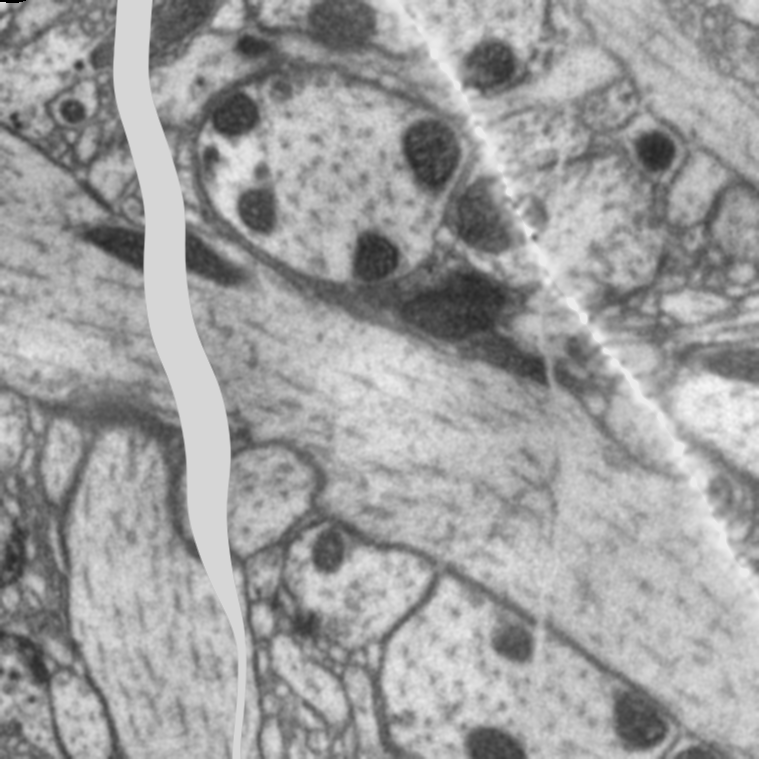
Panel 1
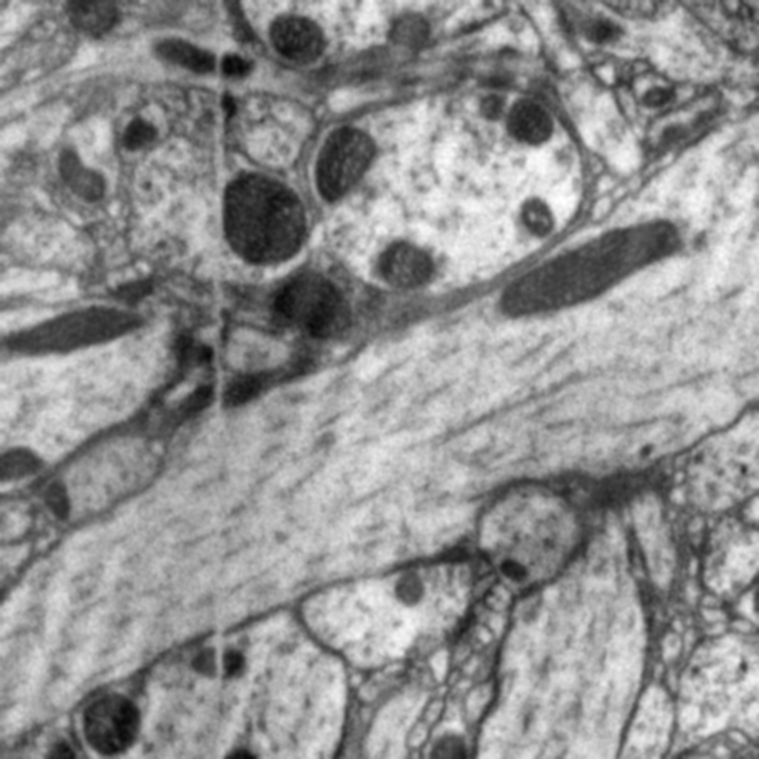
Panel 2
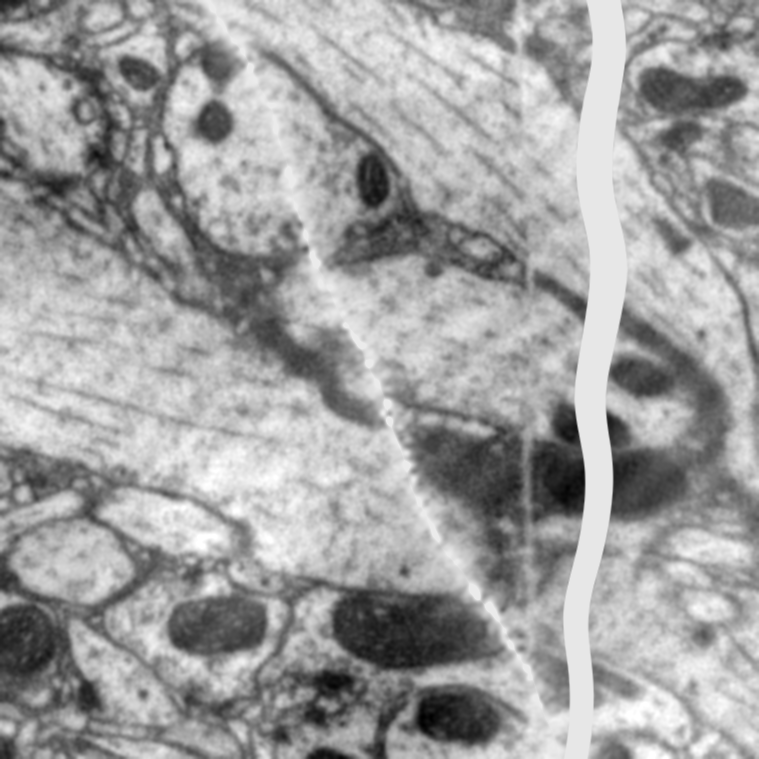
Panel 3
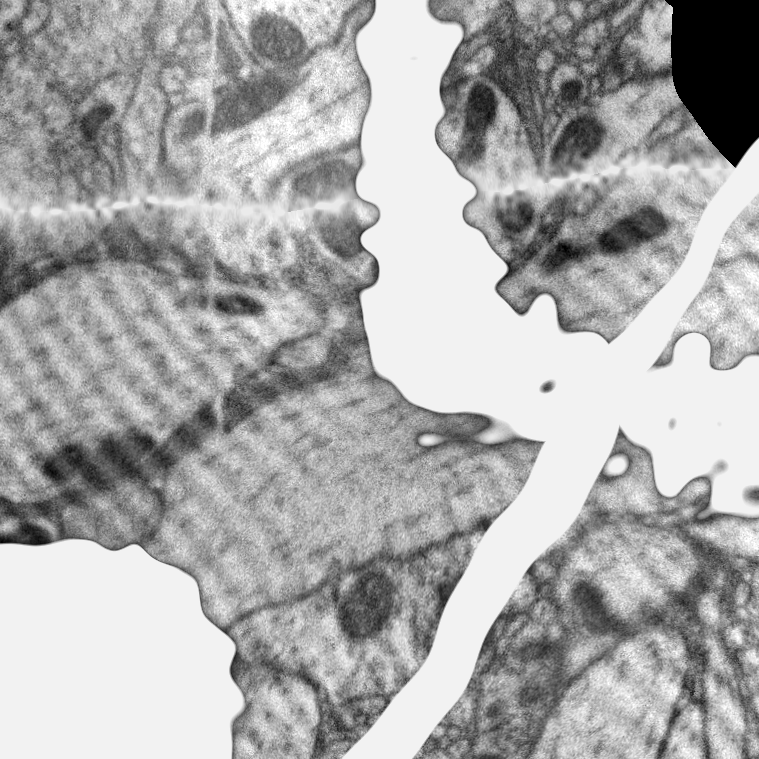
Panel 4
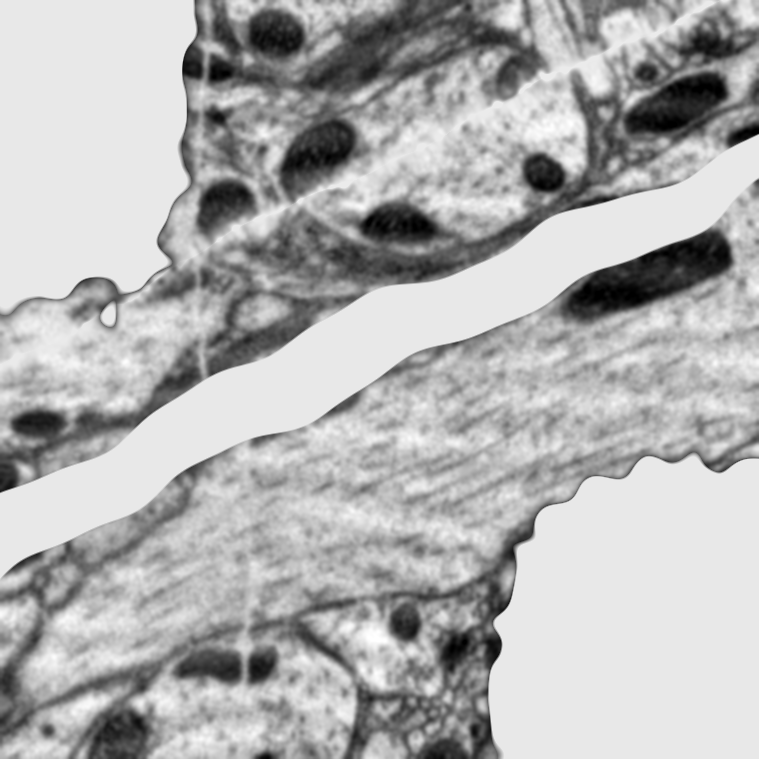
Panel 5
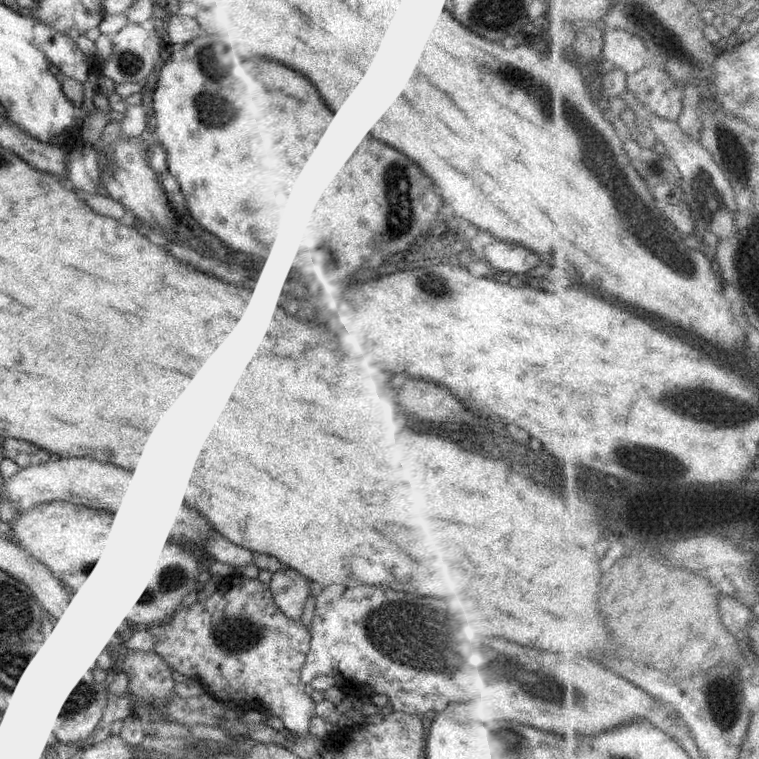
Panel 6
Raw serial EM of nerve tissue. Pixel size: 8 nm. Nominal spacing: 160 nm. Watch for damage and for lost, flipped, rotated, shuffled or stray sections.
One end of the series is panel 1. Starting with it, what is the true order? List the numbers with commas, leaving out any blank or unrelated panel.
1, 2, 5, 4, 6, 3

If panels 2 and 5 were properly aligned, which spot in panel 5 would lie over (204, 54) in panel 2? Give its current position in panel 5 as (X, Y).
(193, 58)

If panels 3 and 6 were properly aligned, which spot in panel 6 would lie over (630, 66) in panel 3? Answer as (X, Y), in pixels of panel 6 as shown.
(629, 76)

